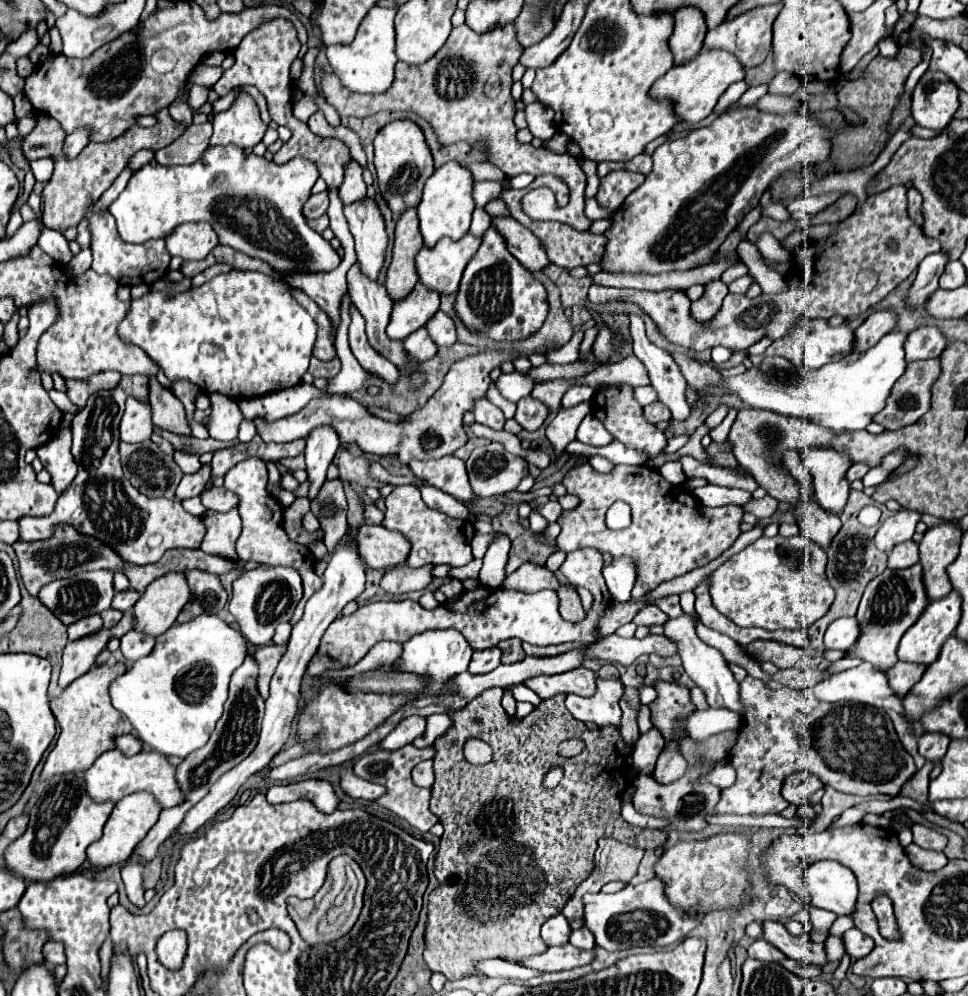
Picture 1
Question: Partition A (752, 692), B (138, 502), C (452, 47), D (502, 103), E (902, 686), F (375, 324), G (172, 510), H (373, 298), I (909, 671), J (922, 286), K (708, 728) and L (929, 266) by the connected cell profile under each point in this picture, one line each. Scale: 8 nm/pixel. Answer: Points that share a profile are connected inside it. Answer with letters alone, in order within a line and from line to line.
A
B G
C D
E I
F H
J L
K

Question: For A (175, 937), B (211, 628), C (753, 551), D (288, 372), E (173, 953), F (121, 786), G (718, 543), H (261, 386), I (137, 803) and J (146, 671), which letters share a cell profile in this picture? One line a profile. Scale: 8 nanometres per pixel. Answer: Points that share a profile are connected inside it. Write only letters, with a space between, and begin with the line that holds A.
A E
B J
C
D H
F
G
I

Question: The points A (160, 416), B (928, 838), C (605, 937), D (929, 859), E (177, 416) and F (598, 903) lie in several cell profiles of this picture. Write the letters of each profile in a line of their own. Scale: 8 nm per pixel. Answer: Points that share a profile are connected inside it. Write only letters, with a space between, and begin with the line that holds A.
A E
B
C F
D

